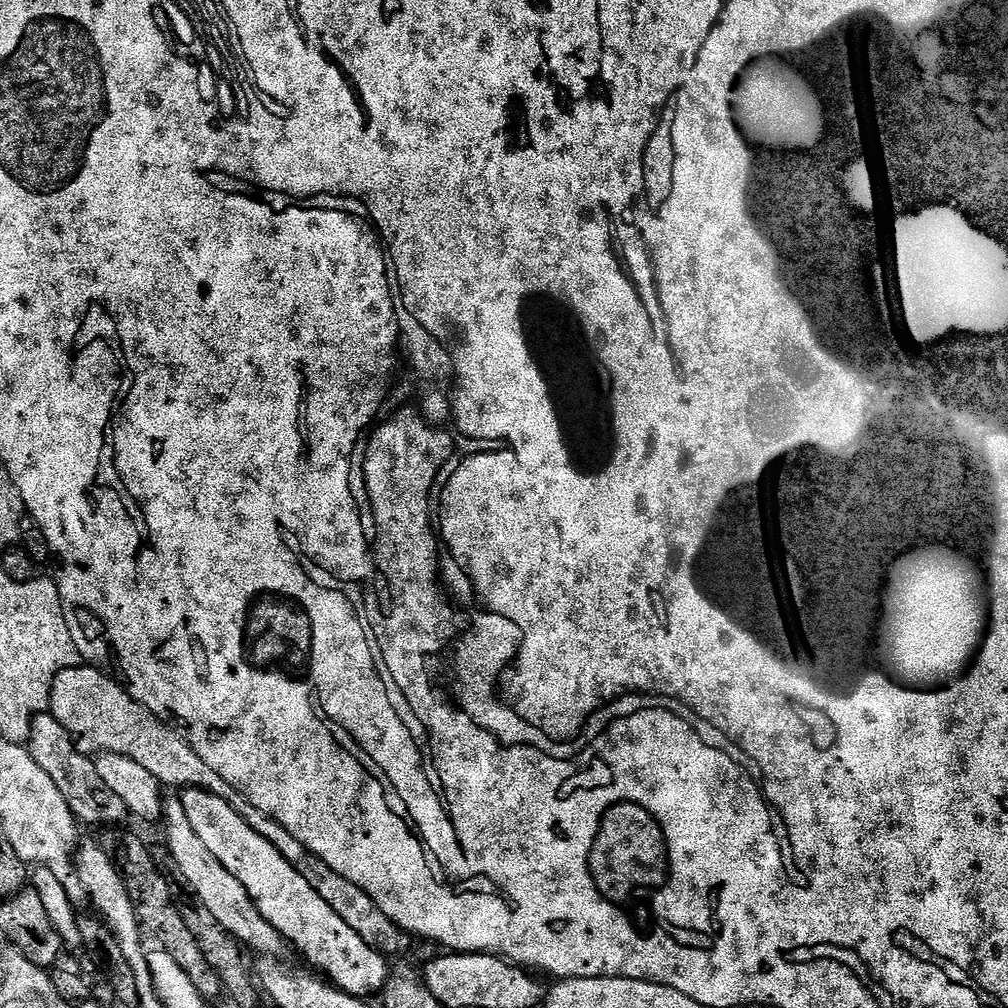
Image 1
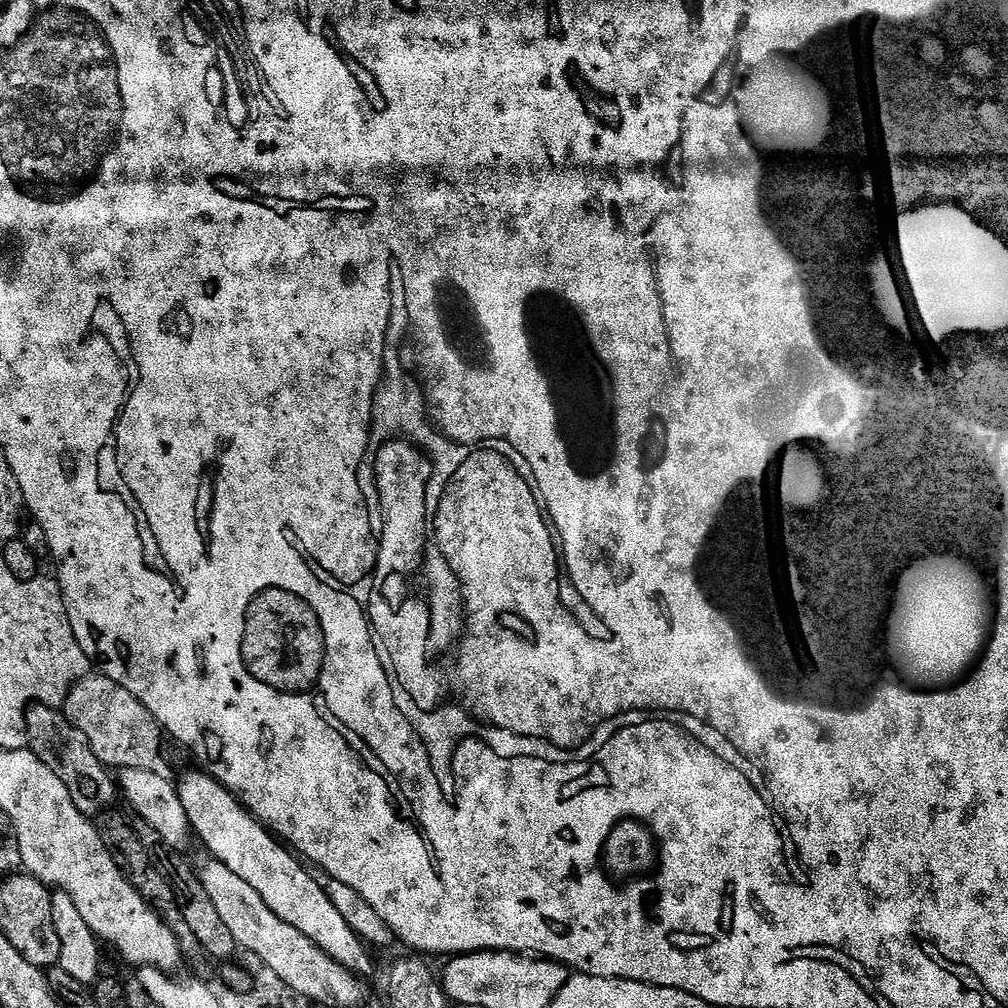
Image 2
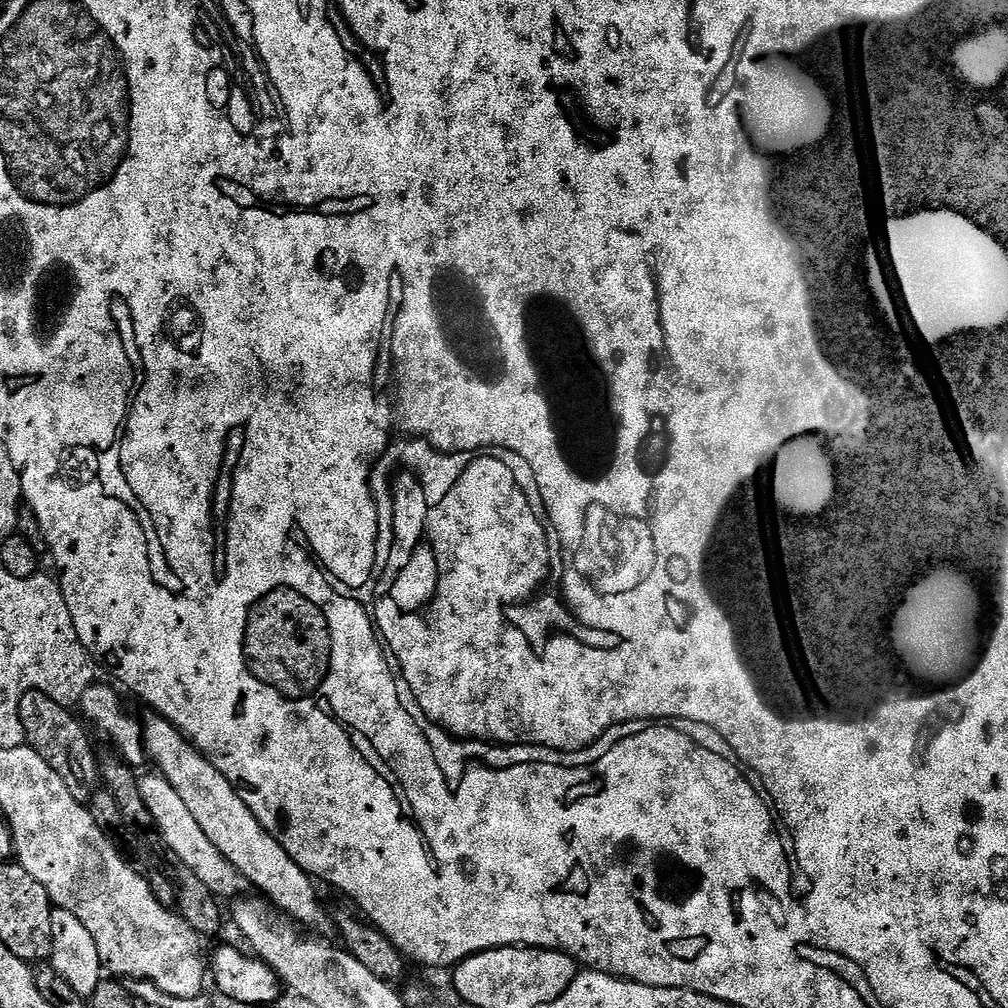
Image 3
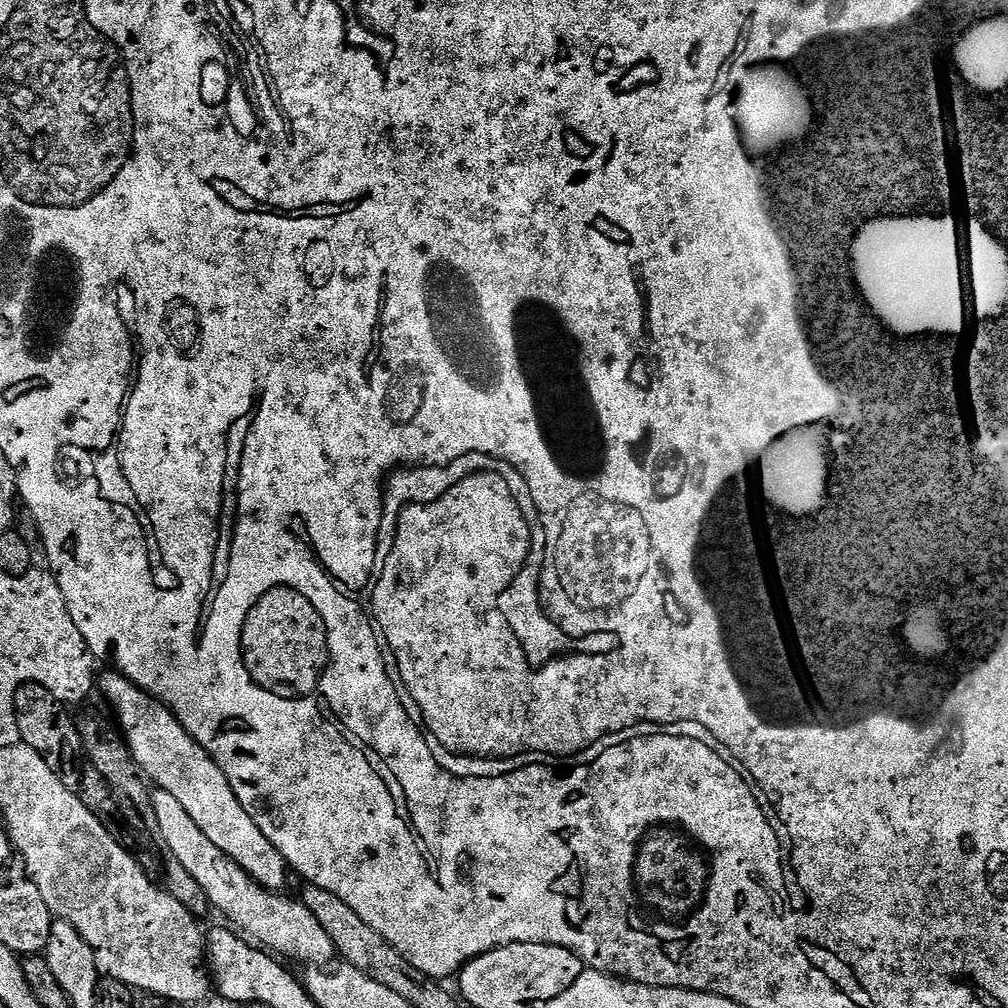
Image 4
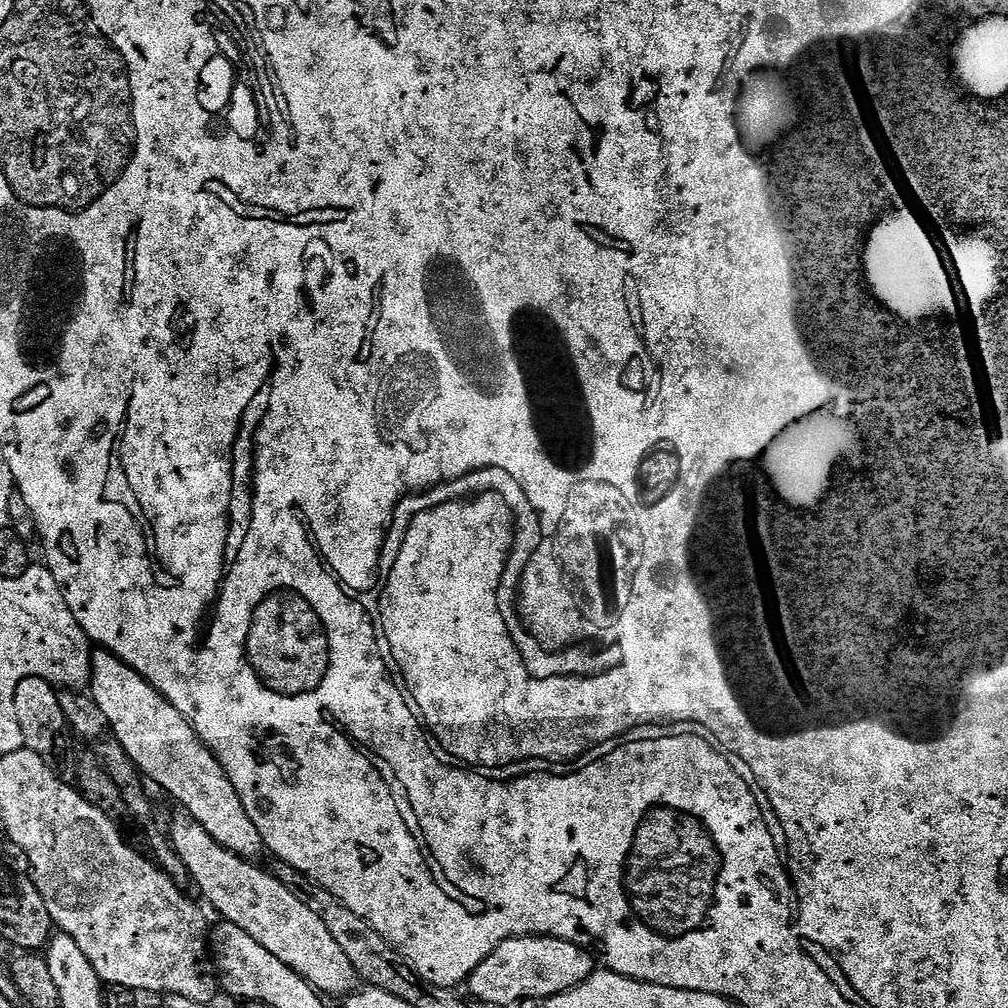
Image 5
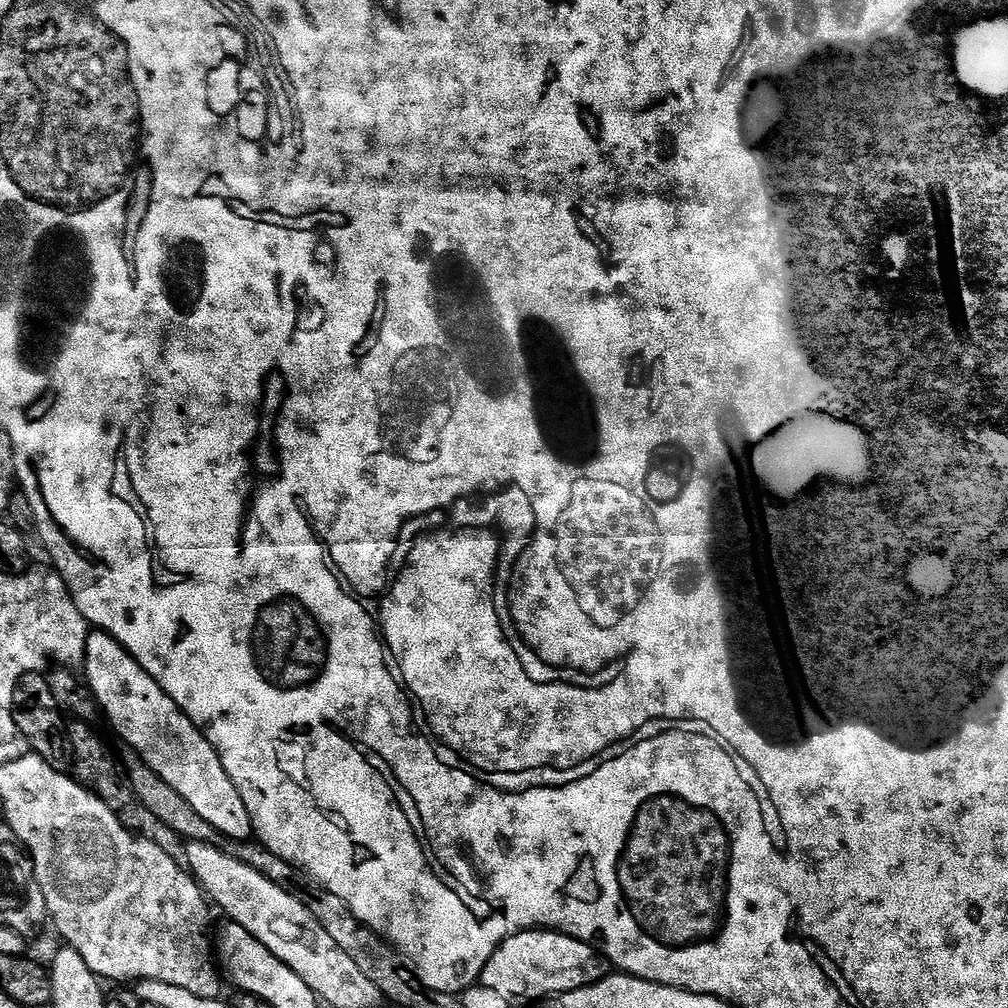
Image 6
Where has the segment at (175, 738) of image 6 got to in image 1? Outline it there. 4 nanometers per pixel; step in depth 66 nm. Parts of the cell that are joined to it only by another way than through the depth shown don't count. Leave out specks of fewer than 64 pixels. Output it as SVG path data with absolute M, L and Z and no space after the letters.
M190 788L183 793L186 818L194 826L194 834L206 842L206 850L246 886L246 894L256 901L258 910L284 940L301 952L320 972L325 972L327 979L341 992L361 998L383 993L390 973L389 961L378 950L366 946L362 938L319 896L318 890L246 823L242 817L228 805L225 800L200 788Z

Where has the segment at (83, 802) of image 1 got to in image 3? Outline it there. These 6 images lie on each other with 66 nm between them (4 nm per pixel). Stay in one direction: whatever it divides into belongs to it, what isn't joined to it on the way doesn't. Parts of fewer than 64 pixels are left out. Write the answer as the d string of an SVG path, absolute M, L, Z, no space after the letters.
M44 692L26 693L20 703L24 739L27 747L34 749L42 758L46 758L54 774L58 774L58 778L66 782L66 790L70 790L70 794L74 794L76 800L88 802L101 783L98 756L92 753L92 744L88 741L89 729L67 711L71 712L65 705L59 704L53 696L47 696Z

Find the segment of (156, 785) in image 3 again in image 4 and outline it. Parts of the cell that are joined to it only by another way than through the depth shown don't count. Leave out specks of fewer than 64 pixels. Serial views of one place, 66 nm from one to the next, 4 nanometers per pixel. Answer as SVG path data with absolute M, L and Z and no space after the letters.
M153 791L154 814L158 814L158 826L162 838L174 850L174 858L186 866L186 871L194 877L194 882L202 886L209 905L225 916L229 925L235 926L245 937L251 938L257 945L263 946L269 953L281 957L293 956L296 960L305 960L308 966L328 966L336 956L336 947L332 945L330 934L322 930L322 922L299 899L291 900L280 892L271 892L263 888L257 880L242 866L238 866L202 830L198 830L198 822L186 814L182 802L174 798L174 794Z

